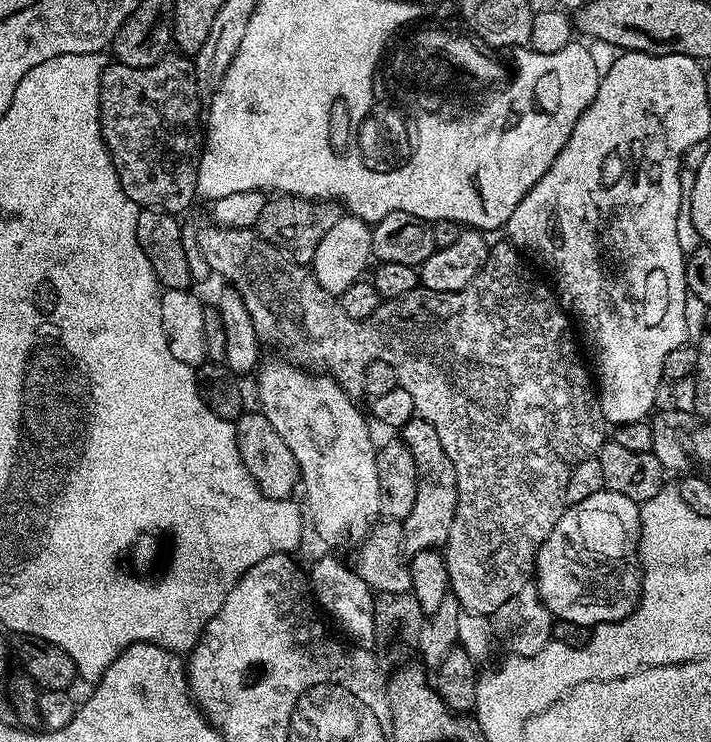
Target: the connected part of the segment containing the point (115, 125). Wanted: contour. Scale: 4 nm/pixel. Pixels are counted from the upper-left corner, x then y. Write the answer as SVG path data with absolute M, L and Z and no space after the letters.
M165 58L159 60L154 66L145 68L135 68L112 62L105 67L104 73L100 76L100 137L104 139L104 145L108 148L108 156L112 159L116 177L126 198L133 200L140 208L160 208L164 212L173 214L181 214L180 212L186 211L192 200L197 199L196 179L202 151L202 97L196 85L196 69L191 59L179 59Z

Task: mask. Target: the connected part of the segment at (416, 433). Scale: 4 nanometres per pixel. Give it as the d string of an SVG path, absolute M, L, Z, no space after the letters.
M414 418L399 429L398 436L404 439L408 447L407 455L414 462L418 478L418 494L414 498L414 510L402 522L404 530L404 552L415 554L431 548L439 549L448 540L450 526L456 517L458 498L458 478L454 462L450 462L450 454L442 447L438 439L438 430L430 426L430 422Z

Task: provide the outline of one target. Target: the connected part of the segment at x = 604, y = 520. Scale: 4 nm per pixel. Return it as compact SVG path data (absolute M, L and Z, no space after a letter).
M605 490L598 494L590 494L586 502L565 507L554 530L550 530L546 542L536 551L534 590L539 593L540 600L550 609L556 620L578 622L589 626L608 624L611 620L619 619L619 610L596 608L596 604L632 606L637 603L642 575L642 569L638 563L639 547L640 505L617 492Z

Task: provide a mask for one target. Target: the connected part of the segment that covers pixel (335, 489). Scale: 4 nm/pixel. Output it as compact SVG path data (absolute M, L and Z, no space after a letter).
M264 362L259 365L255 373L255 376L257 375L256 396L260 399L259 411L263 412L270 426L278 430L279 437L286 442L290 453L297 460L302 486L304 482L305 501L303 500L303 503L306 505L311 523L313 520L317 530L325 532L328 536L340 536L343 532L349 532L352 536L363 537L369 531L373 521L381 515L378 466L376 465L378 453L376 453L376 444L372 441L372 432L368 429L369 417L365 413L365 417L360 413L359 406L352 401L355 399L332 376L327 374L319 376L316 373L319 371L309 370L292 362L283 363Z

